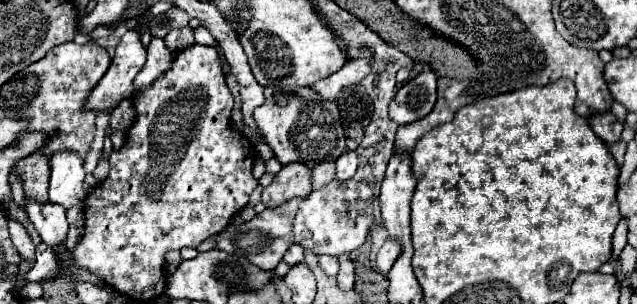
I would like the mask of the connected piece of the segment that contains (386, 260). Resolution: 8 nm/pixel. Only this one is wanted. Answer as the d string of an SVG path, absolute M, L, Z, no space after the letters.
M386 240L384 246L380 248L378 256L376 256L376 272L386 274L392 268L394 260L398 258L398 254L400 254L400 244L394 242L394 240Z

